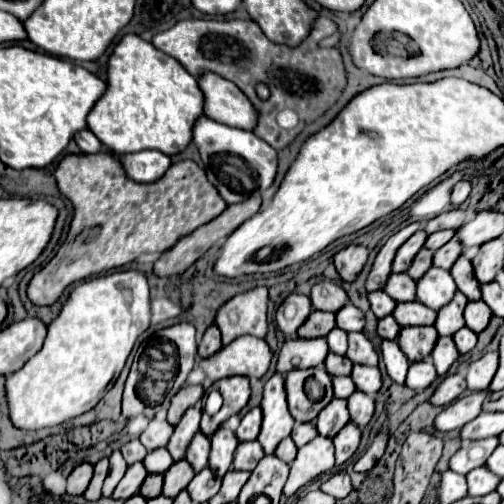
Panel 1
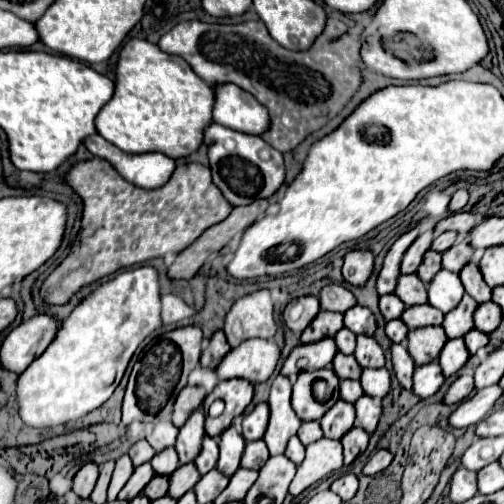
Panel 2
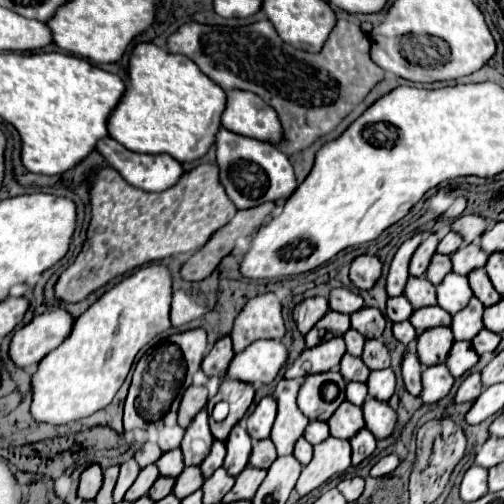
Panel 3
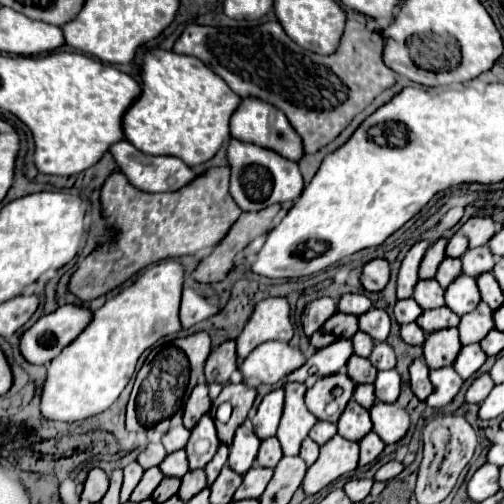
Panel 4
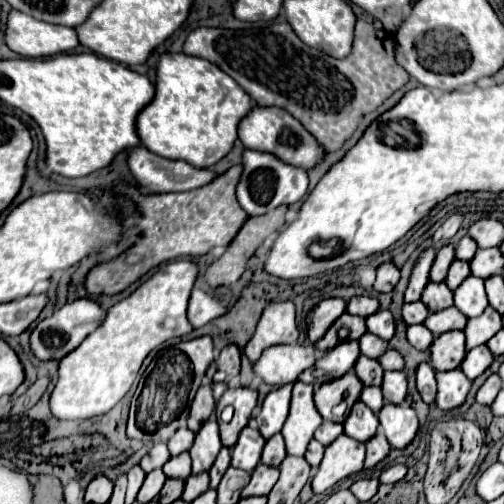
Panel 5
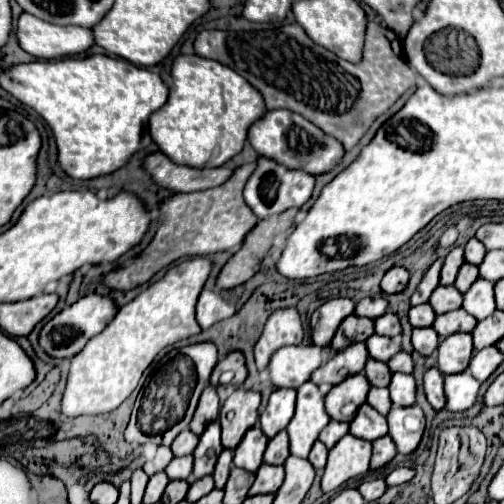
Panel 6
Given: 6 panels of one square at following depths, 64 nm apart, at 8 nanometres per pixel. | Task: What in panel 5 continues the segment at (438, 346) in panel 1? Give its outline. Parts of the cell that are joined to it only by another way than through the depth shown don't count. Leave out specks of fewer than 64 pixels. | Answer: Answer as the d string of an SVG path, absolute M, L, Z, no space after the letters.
M476 346L476 348L468 350L468 356L464 356L464 360L460 364L460 370L470 380L474 380L476 376L480 376L492 364L492 360L494 360L494 356L490 354L490 350L486 346Z

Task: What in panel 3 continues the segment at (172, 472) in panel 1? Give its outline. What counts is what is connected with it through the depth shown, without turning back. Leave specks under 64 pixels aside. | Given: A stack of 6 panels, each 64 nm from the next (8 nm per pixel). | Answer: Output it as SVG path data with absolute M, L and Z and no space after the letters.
M186 466L184 472L180 472L180 476L176 478L176 484L174 484L172 494L178 500L182 500L182 498L190 496L192 492L196 492L202 482L204 482L204 476L202 476L200 468L198 466Z

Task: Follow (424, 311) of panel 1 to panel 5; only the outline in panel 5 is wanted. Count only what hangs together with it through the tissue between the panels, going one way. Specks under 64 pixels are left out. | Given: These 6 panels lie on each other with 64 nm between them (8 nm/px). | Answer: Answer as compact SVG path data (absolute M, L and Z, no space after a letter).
M444 308L440 312L432 312L428 320L424 320L424 326L434 336L440 336L442 332L448 332L448 330L462 330L464 324L466 324L466 316L456 308Z

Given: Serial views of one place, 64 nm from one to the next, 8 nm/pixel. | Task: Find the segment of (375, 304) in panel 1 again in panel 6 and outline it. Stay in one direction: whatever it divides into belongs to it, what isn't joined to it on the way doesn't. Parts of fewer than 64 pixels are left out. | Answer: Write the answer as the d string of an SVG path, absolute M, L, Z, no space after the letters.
M420 304L420 306L412 306L408 310L408 318L410 318L412 326L426 328L426 326L432 326L436 314L434 314L434 310L432 310L430 304Z

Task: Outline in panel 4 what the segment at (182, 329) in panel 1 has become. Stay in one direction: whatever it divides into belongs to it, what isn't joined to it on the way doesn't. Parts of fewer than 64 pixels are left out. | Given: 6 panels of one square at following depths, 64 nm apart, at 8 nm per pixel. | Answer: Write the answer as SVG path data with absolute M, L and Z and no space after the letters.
M196 332L184 338L176 338L176 348L180 348L180 352L184 352L184 356L188 358L202 358L202 362L206 362L212 350L210 336L206 332Z

